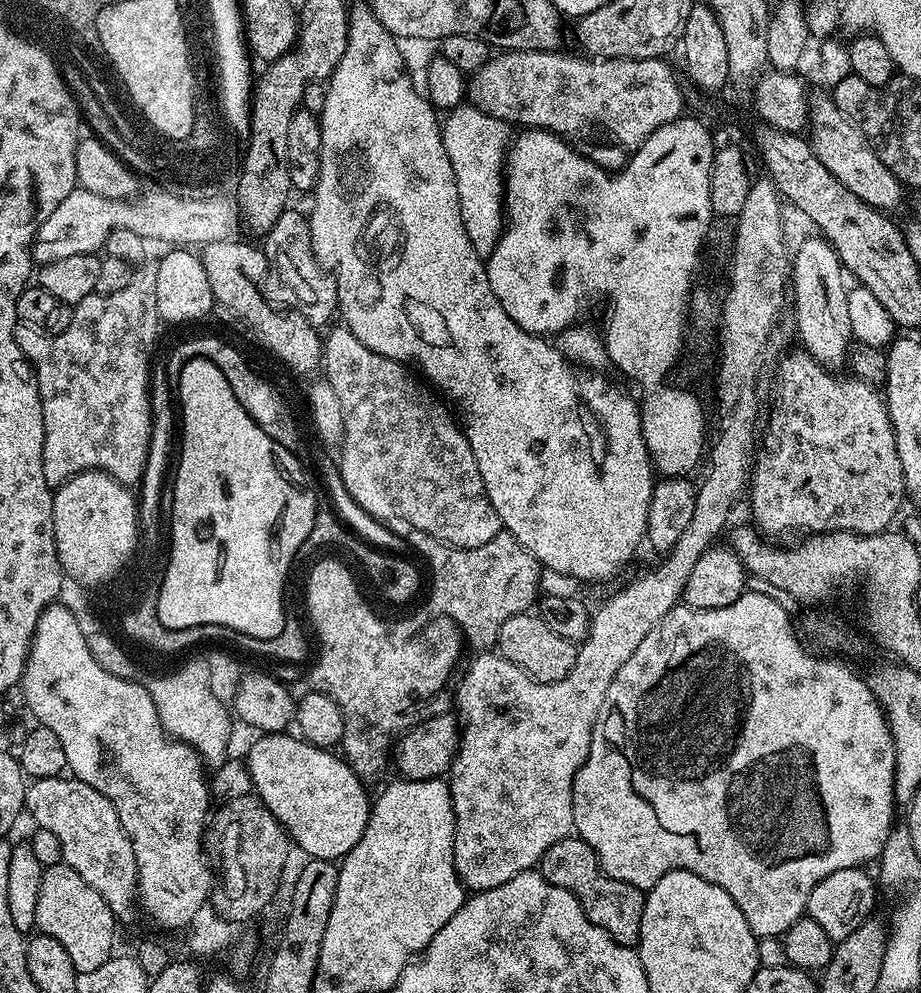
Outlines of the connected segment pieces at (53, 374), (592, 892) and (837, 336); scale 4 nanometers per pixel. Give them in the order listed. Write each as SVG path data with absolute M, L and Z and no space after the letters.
M140 266L133 271L130 282L123 290L118 290L109 296L97 296L95 294L82 298L82 302L75 305L72 321L62 334L57 336L47 336L45 332L34 330L30 326L17 323L16 341L24 352L24 357L36 371L36 381L40 391L40 401L42 402L42 418L44 419L44 445L42 446L42 474L46 478L48 487L55 490L60 485L65 484L72 476L77 476L80 472L91 472L99 470L107 472L113 476L118 483L125 486L136 486L141 483L144 476L144 468L147 466L149 437L150 437L150 407L149 407L149 379L150 379L150 357L156 347L156 339L160 336L162 321L158 314L156 305L156 295L158 294L158 282L156 281L156 270L152 266Z
M569 834L564 840L554 842L554 846L542 854L538 871L546 878L546 882L562 886L575 894L586 918L602 926L602 930L609 932L620 944L632 946L637 943L645 889L630 886L630 882L622 882L618 878L610 878L600 867L595 850L585 840Z
M812 234L809 240L801 242L790 256L790 302L796 307L796 332L800 335L803 351L808 352L813 358L829 370L845 367L850 356L850 345L853 343L850 330L850 313L846 307L848 301L848 288L844 284L843 276L846 269L840 263L838 254L832 249L832 245L819 235Z

